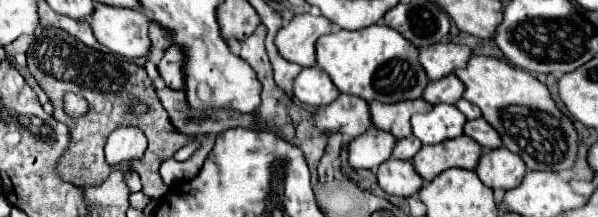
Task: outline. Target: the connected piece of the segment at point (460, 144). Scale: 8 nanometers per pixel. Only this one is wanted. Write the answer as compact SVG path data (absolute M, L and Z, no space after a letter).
M460 135L456 139L438 145L422 147L414 155L412 163L424 181L432 181L436 175L440 175L450 167L476 169L480 157L482 157L482 147L468 135Z

